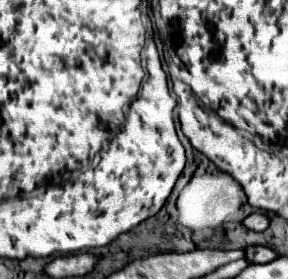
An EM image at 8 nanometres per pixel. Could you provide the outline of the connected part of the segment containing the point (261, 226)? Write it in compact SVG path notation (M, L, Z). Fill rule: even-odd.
M254 212L254 214L246 216L246 218L242 220L242 224L244 224L246 228L250 228L250 230L256 230L256 232L262 232L262 230L266 230L266 228L268 228L270 220L268 220L268 216L266 216L266 214L260 214L260 212Z

